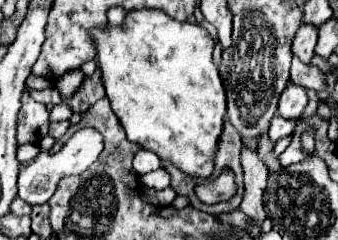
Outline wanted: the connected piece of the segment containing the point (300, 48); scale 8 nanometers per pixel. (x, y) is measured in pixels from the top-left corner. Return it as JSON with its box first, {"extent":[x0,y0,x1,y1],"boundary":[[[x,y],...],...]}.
{"extent":[293,25,317,63],"boundary":[[[301,25],[295,39],[293,39],[293,55],[297,55],[303,63],[309,63],[315,55],[317,45],[317,27]]]}

